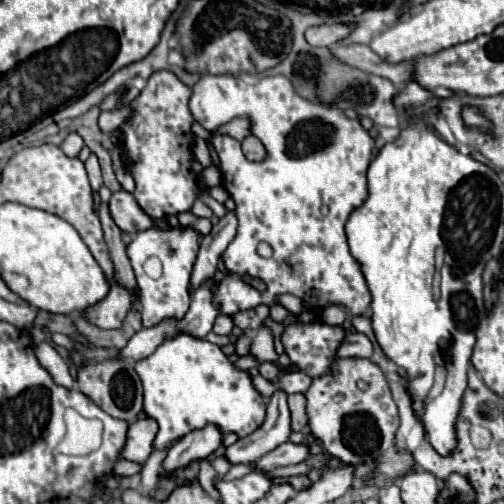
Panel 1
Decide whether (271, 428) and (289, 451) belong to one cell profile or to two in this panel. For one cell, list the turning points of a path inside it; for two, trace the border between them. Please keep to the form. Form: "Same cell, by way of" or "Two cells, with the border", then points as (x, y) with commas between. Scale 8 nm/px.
Two cells, with the border (255, 463), (271, 452), (271, 450), (277, 448), (279, 444), (283, 444), (283, 442), (287, 442), (290, 439)

